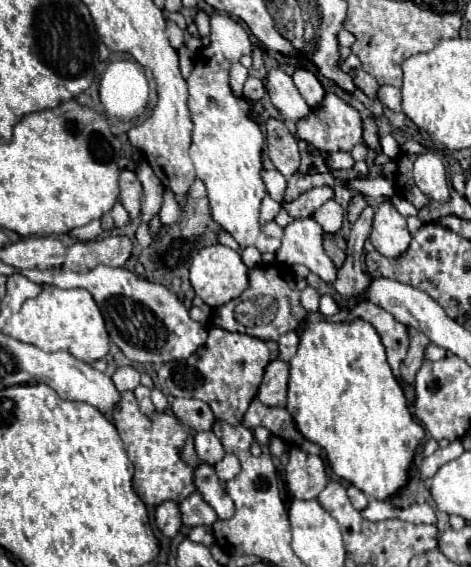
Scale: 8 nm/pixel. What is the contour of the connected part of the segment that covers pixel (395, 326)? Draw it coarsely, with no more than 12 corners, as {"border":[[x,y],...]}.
{"border":[[359,303],[347,321],[365,319],[387,349],[387,361],[399,375],[409,349],[407,329],[373,303]]}

